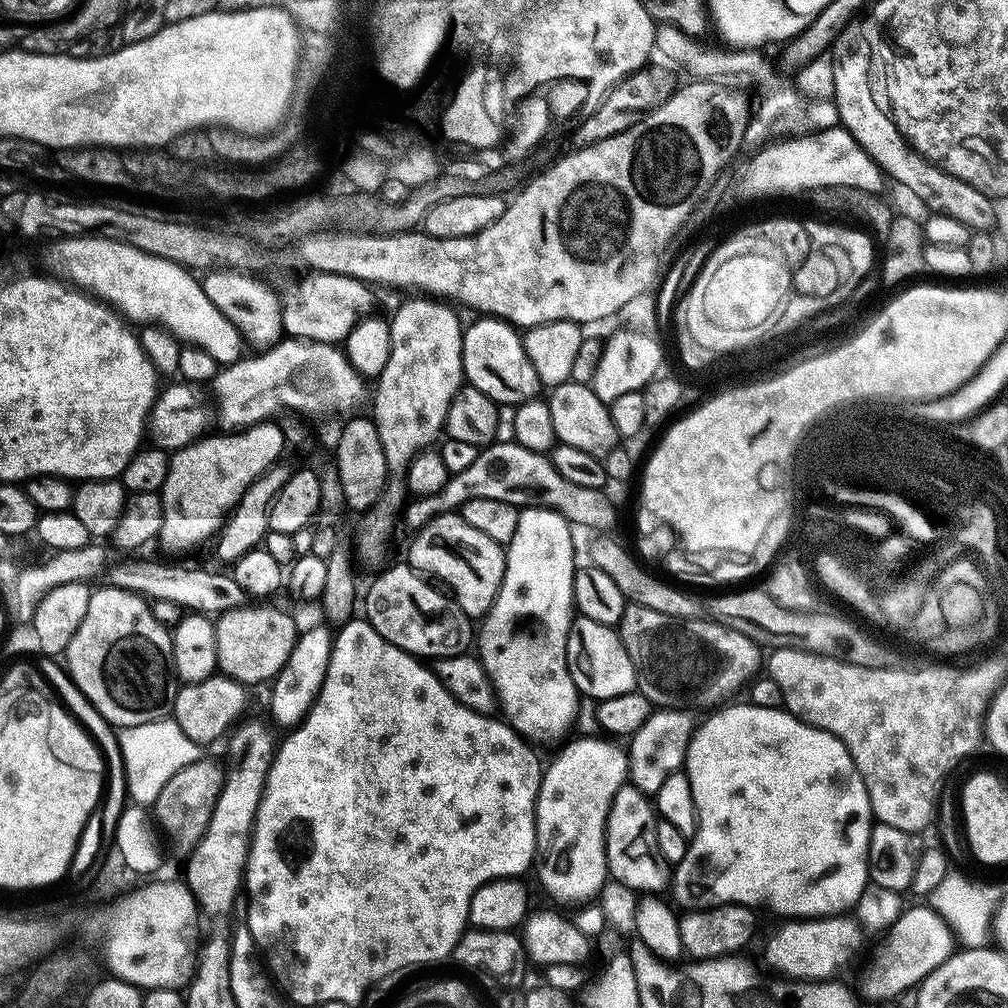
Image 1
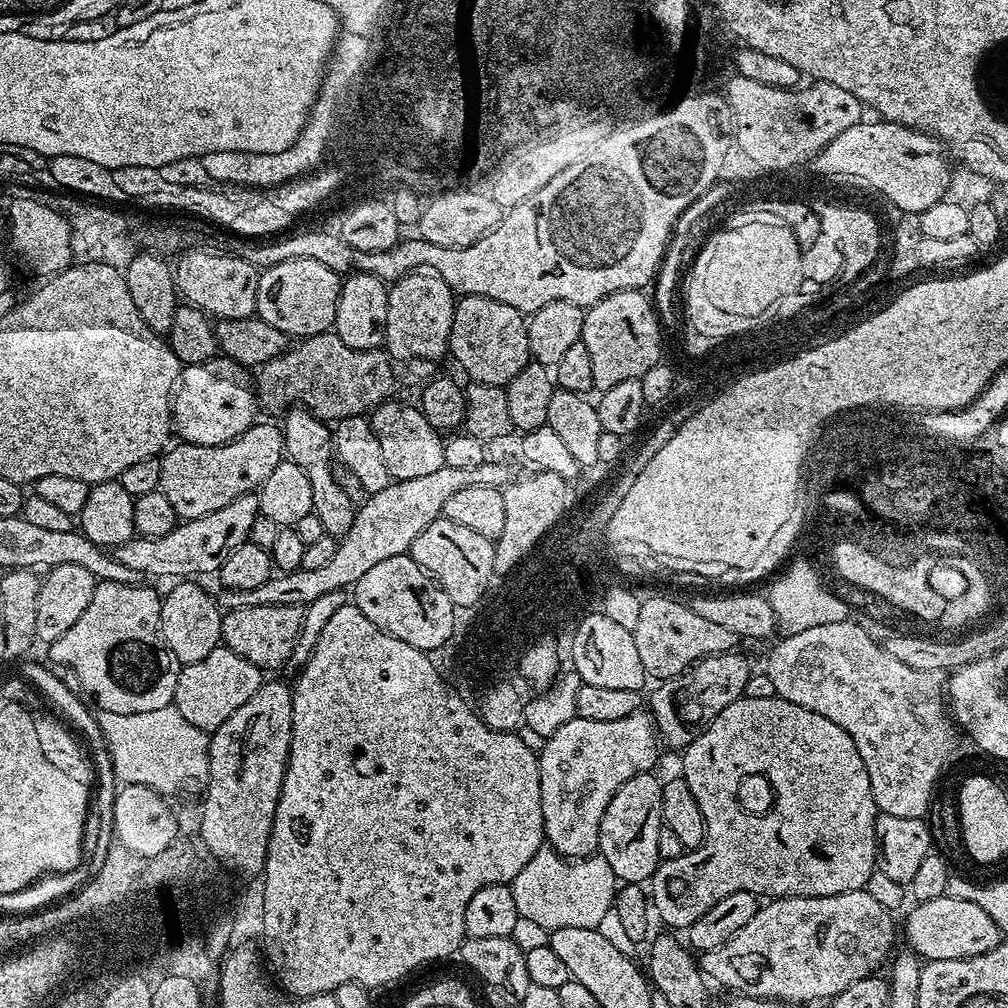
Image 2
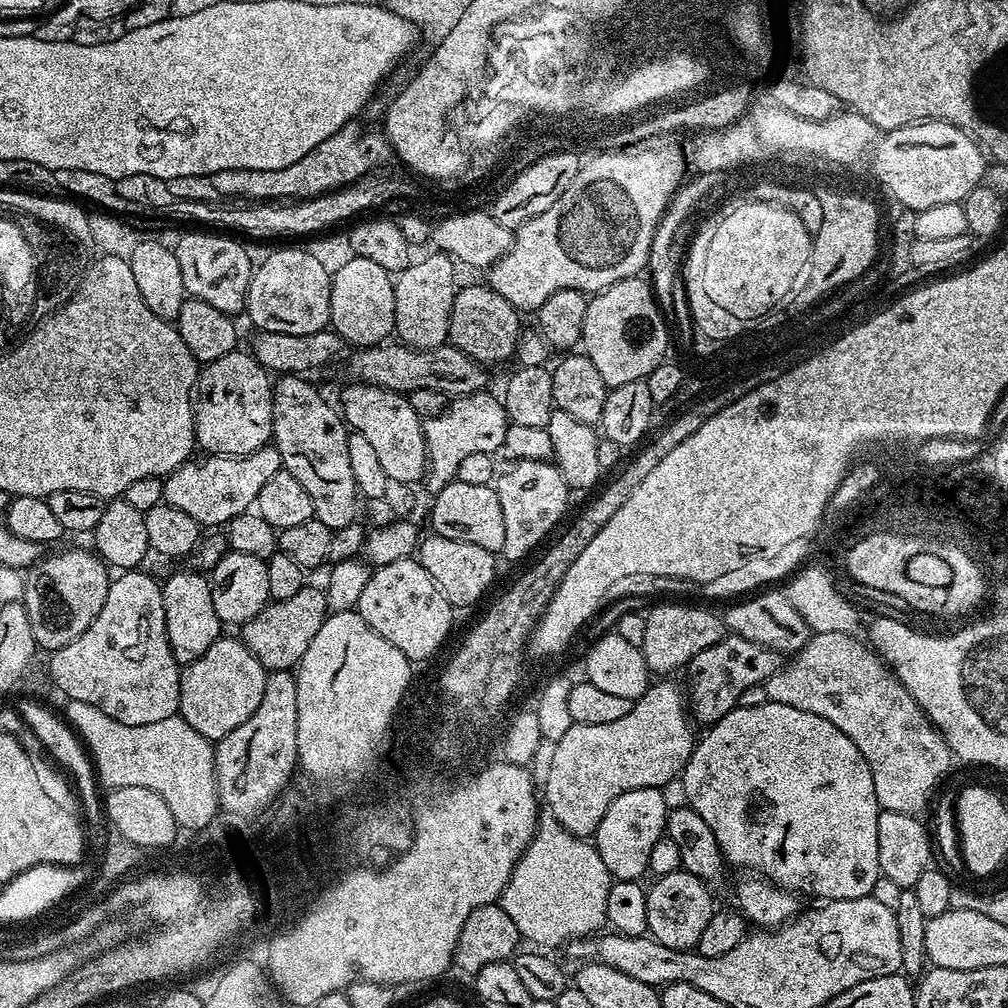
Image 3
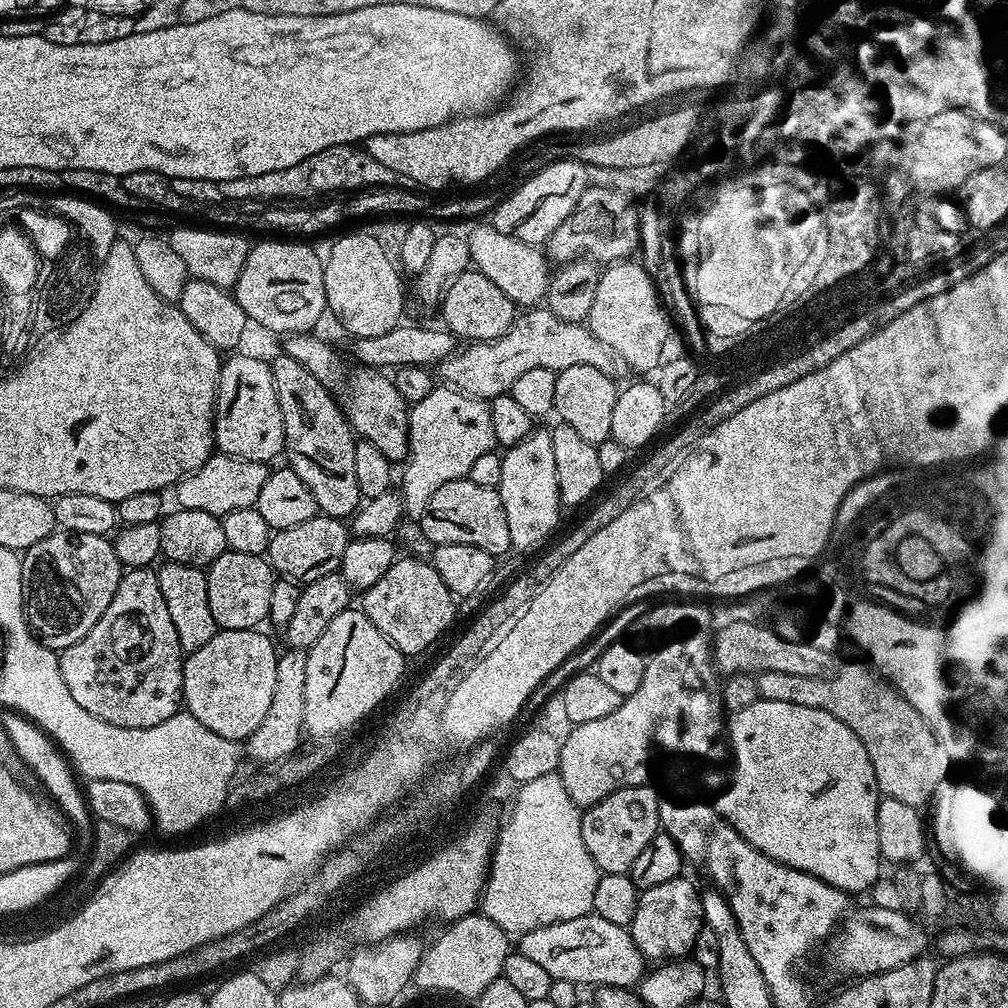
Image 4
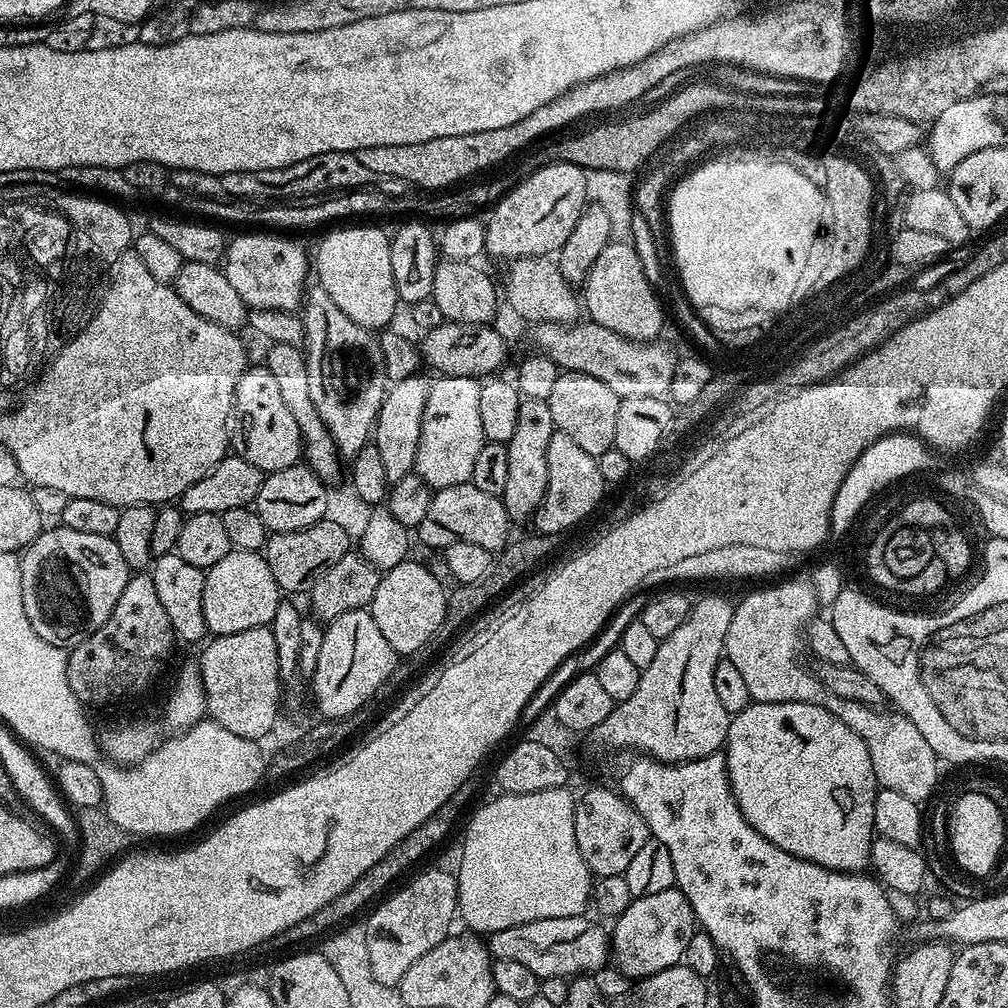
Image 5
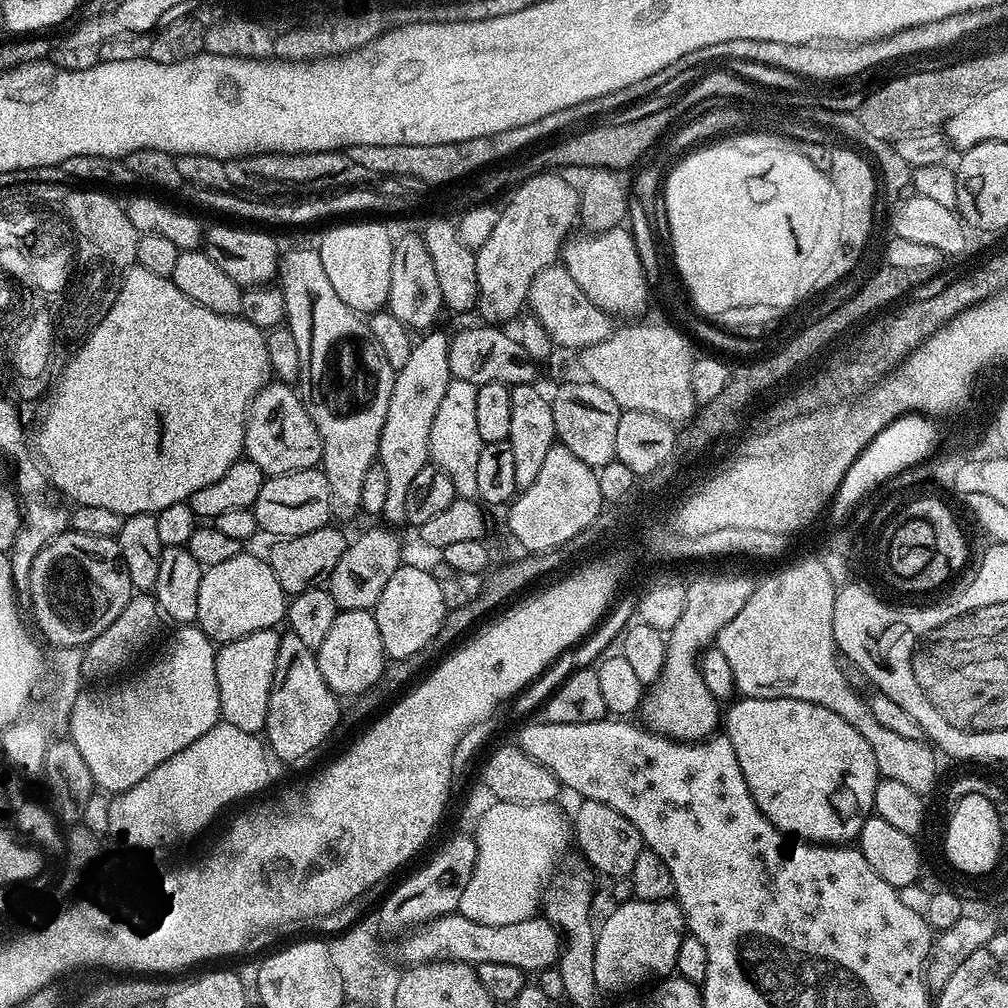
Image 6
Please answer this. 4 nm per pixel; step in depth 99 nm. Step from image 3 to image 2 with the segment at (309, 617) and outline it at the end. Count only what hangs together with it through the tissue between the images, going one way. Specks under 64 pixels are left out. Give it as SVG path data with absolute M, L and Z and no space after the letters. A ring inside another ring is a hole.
M268 604L258 608L234 608L223 617L222 640L227 648L261 670L280 668L295 653L300 639L302 612L299 607Z

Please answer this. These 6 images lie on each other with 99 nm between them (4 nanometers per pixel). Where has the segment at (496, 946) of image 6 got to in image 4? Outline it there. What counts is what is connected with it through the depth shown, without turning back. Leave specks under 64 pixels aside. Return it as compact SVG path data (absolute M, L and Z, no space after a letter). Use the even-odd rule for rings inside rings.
M595 914L554 922L519 937L518 951L542 966L553 980L574 982L577 986L592 984L602 988L635 989L646 975L646 958L638 950L627 927L615 925Z

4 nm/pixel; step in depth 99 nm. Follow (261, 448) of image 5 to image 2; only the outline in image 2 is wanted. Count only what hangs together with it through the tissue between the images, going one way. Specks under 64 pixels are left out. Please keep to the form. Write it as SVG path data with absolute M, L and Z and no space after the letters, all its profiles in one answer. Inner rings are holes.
M227 358L217 359L215 362L209 362L206 364L189 364L181 371L180 379L178 381L178 387L174 393L174 399L172 402L172 423L174 425L175 435L180 435L179 439L185 444L193 444L194 446L206 446L207 448L213 448L219 444L229 444L232 440L237 440L248 428L251 428L253 424L257 423L258 416L258 396L254 391L254 380L250 377L249 369L236 364L233 360Z

